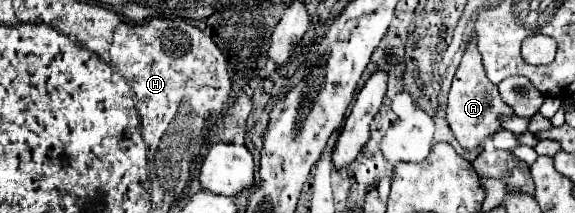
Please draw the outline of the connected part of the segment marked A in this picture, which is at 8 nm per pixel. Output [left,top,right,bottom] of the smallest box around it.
[446,35,512,149]

